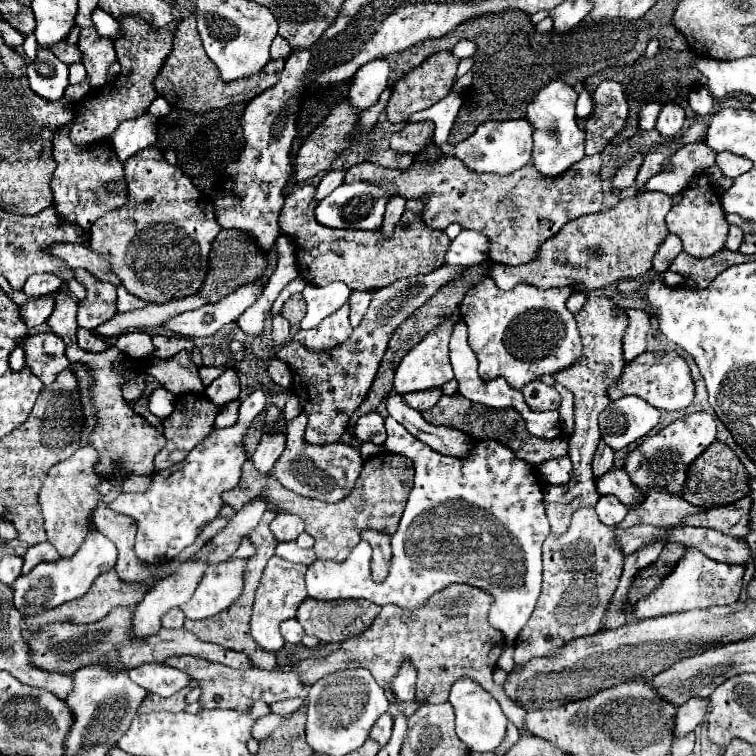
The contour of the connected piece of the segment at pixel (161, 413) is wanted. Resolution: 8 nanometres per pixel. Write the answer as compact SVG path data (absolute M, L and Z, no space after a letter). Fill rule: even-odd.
M162 386L154 390L148 398L149 412L161 420L169 416L173 406L175 406L175 396Z

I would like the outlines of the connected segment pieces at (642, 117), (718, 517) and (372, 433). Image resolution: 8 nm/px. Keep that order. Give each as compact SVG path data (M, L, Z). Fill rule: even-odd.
M651 102L651 104L645 104L639 112L639 126L643 130L653 130L655 128L655 122L657 122L657 114L661 112L663 104L657 104L657 102Z
M745 496L735 504L687 514L681 518L681 524L695 528L713 528L717 532L743 538L747 534L747 522L751 518L749 508L751 508L751 498Z
M371 412L363 418L357 420L357 426L355 426L355 436L359 440L369 440L373 444L383 444L387 434L385 434L385 422L383 418L377 414L377 412Z

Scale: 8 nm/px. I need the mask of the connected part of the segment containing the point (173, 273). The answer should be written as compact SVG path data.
M155 146L133 154L123 164L123 170L127 180L127 202L95 220L89 248L99 256L109 256L111 270L121 278L121 286L149 304L163 304L197 294L209 270L211 242L221 232L211 198L203 196L191 178L187 178L179 166L171 166Z

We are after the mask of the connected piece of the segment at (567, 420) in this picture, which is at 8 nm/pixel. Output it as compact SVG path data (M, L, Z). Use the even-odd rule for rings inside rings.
M555 384L555 388L561 394L561 406L559 406L561 422L565 426L565 432L571 434L571 430L573 430L573 394L567 388L559 386L559 384Z

